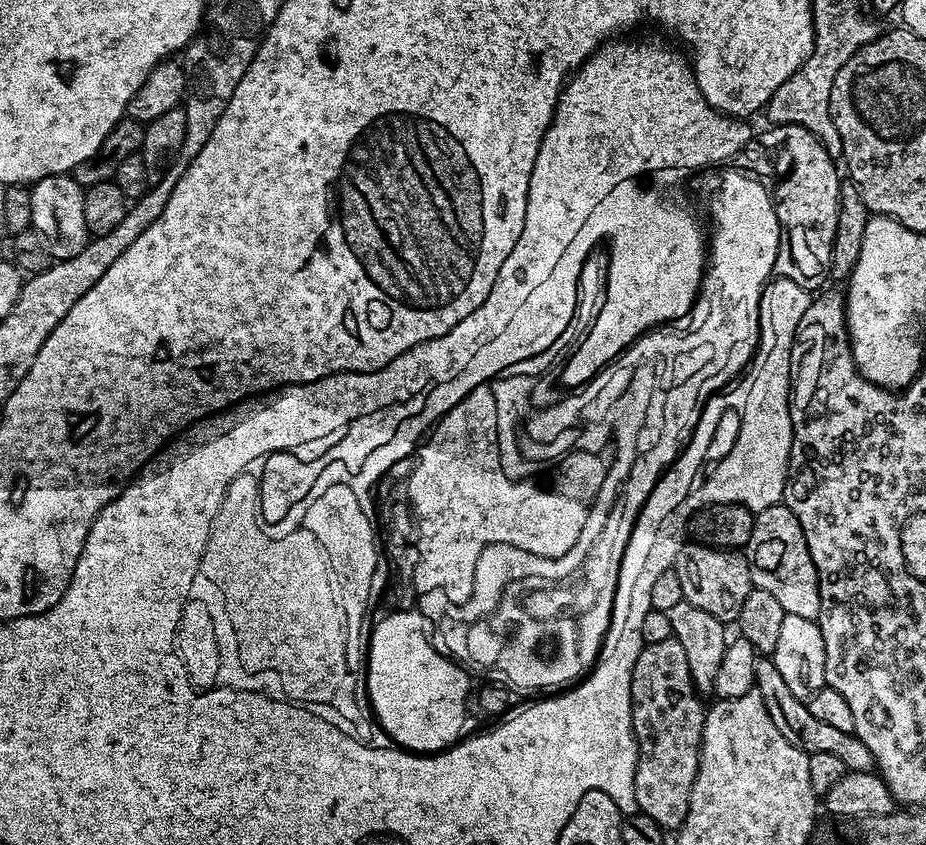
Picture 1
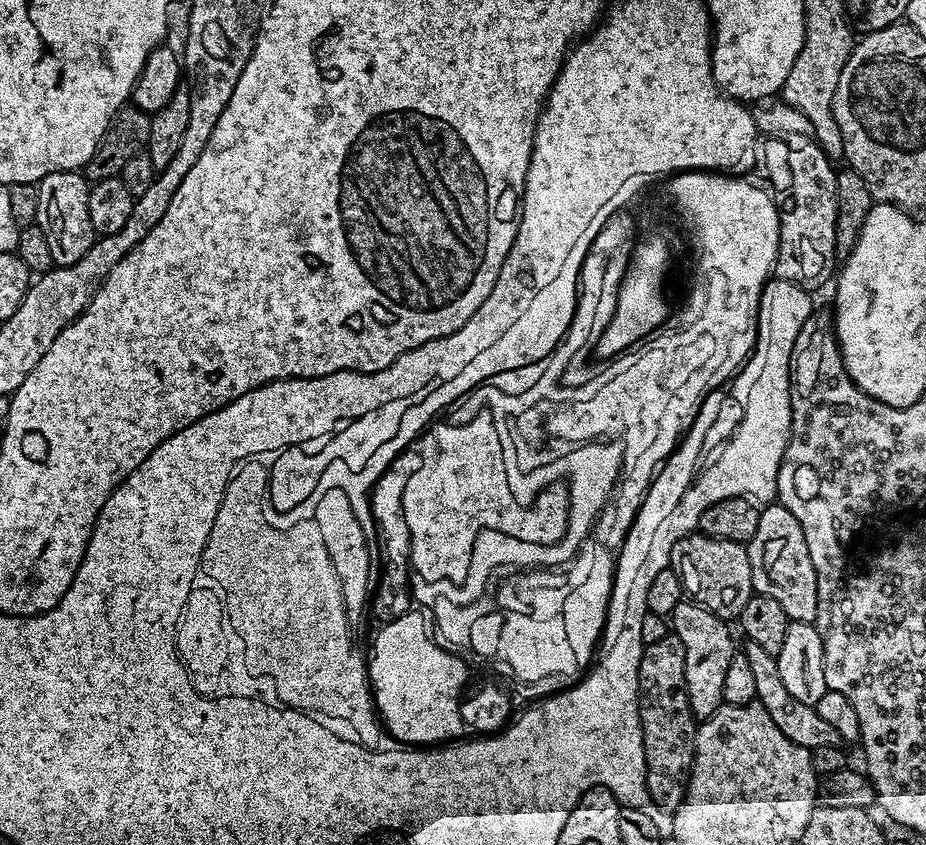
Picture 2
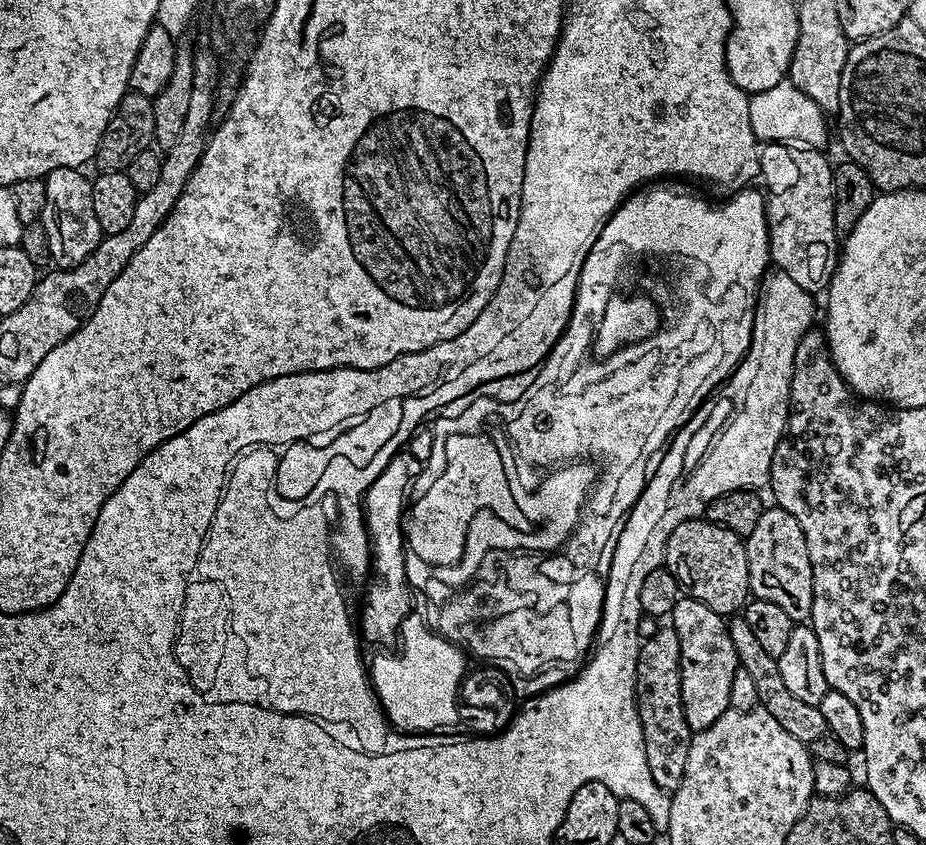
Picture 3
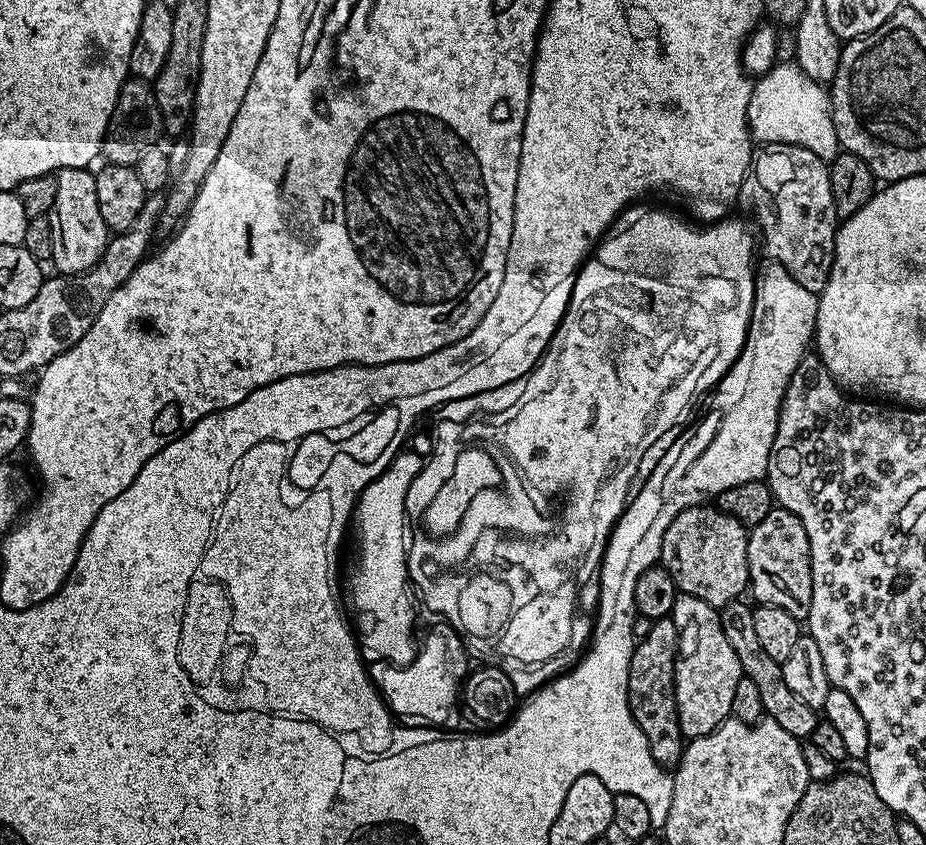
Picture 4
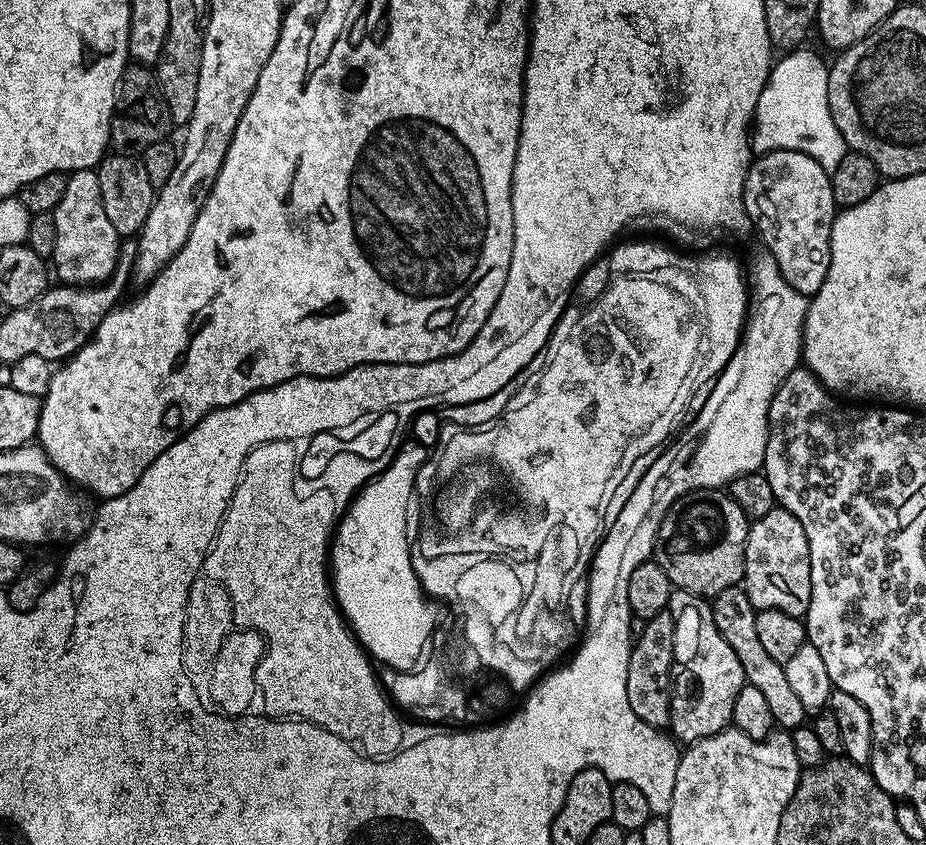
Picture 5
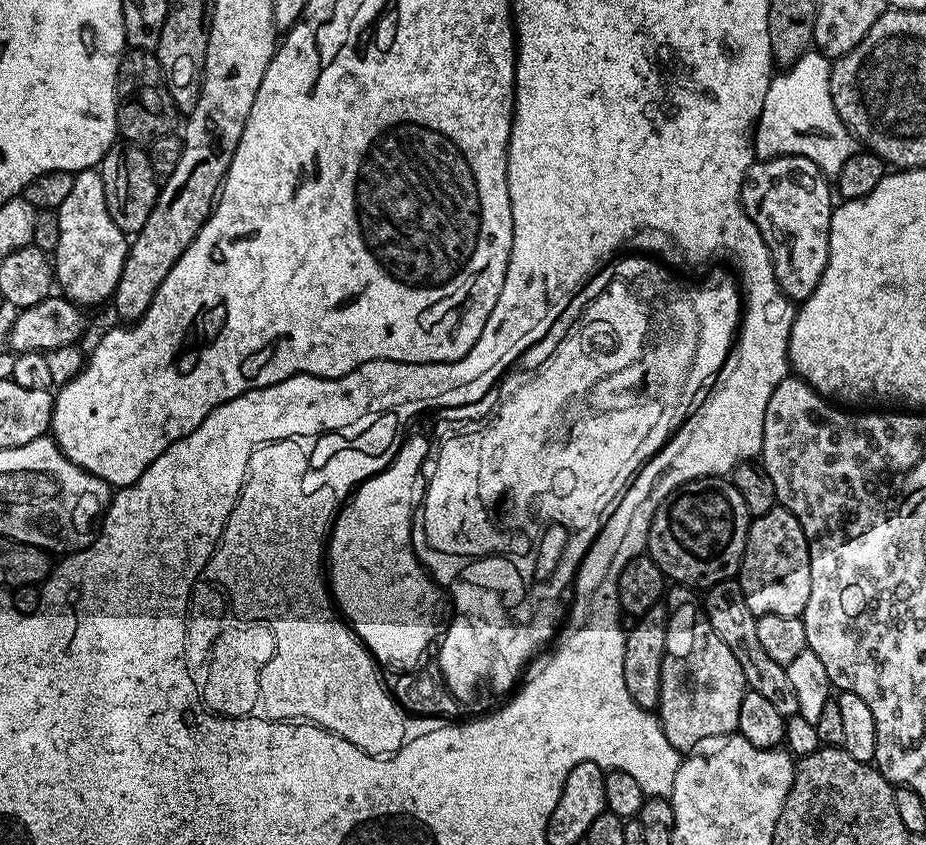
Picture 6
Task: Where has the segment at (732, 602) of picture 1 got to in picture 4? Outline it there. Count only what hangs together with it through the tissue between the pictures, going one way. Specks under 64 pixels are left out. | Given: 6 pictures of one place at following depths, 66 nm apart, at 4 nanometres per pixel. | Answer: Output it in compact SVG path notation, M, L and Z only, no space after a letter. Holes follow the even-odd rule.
M687 508L666 527L659 563L670 574L670 578L674 578L677 589L683 595L698 598L717 610L725 608L730 602L741 599L750 584L748 533L746 525L720 508Z

